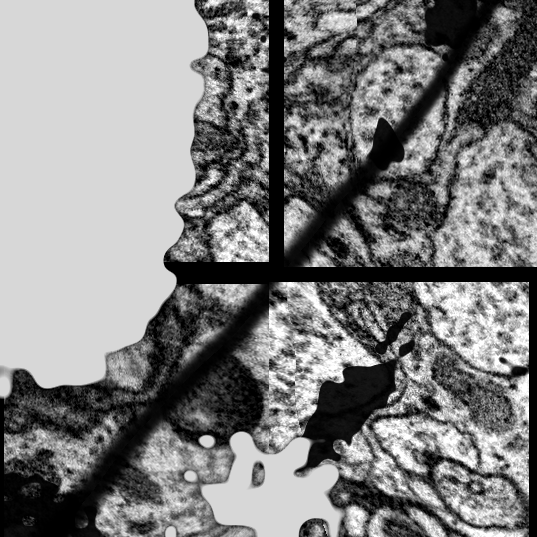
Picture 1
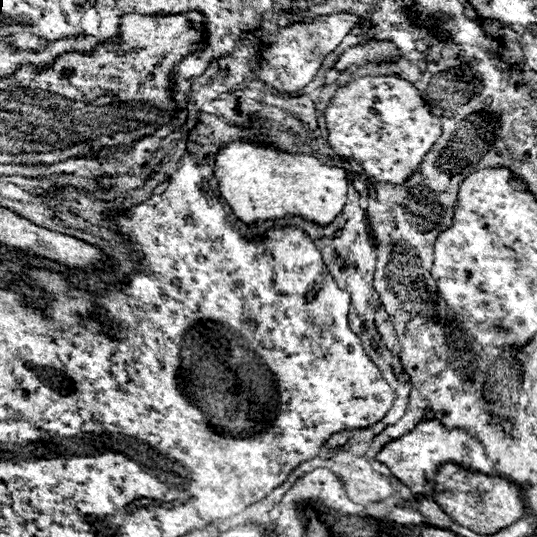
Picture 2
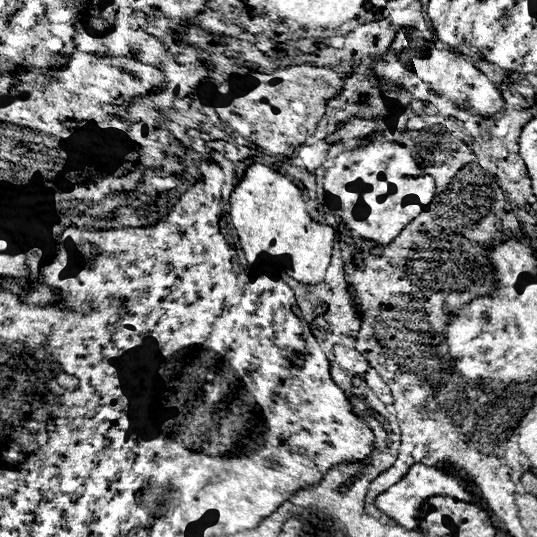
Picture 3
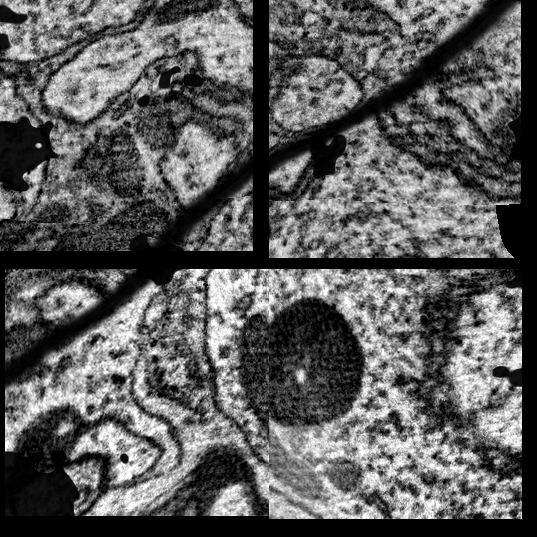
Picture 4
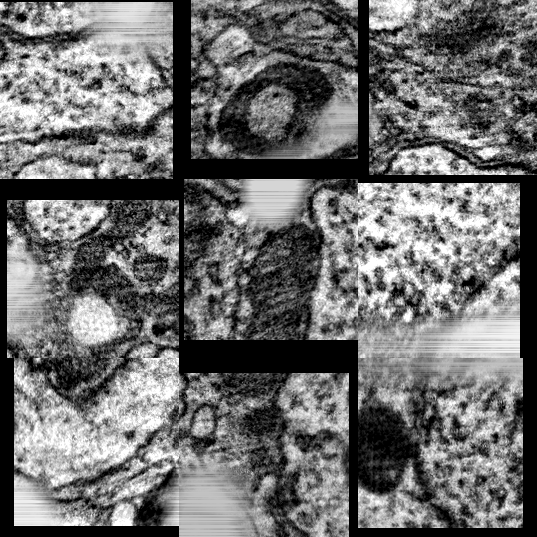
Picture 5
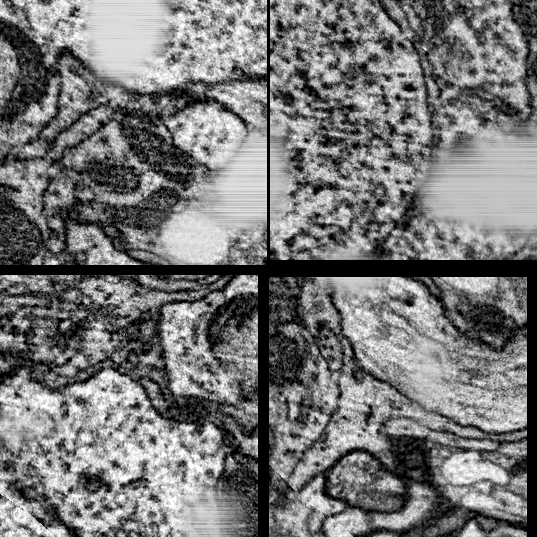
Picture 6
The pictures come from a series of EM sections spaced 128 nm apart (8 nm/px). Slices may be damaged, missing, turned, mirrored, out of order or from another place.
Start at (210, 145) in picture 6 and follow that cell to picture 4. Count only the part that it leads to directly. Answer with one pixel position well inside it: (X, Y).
(230, 53)

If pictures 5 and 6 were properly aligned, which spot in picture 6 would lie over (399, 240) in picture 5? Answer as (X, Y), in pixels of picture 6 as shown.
(120, 479)

